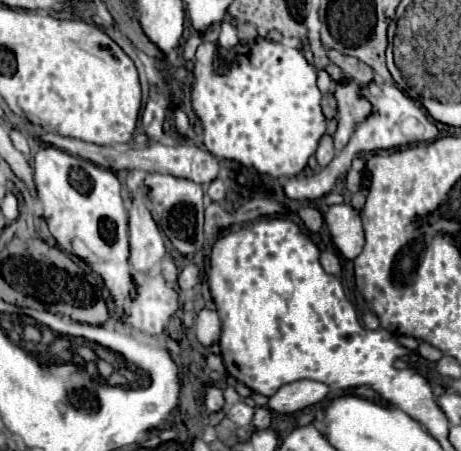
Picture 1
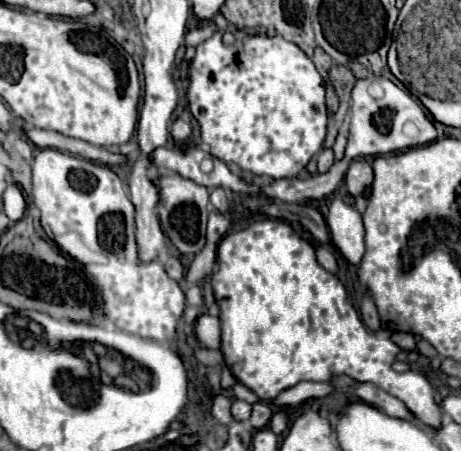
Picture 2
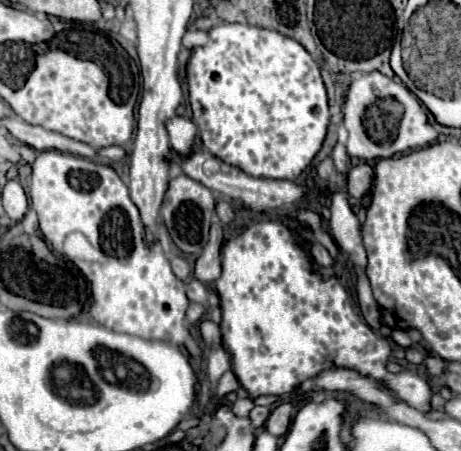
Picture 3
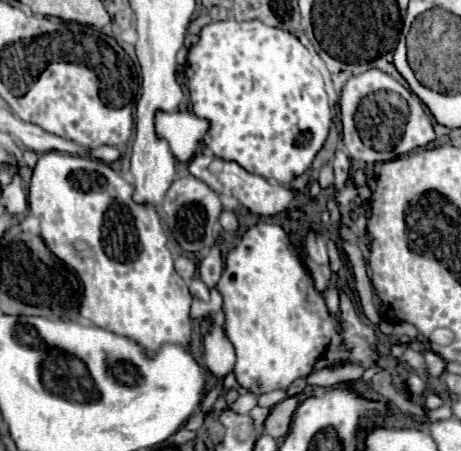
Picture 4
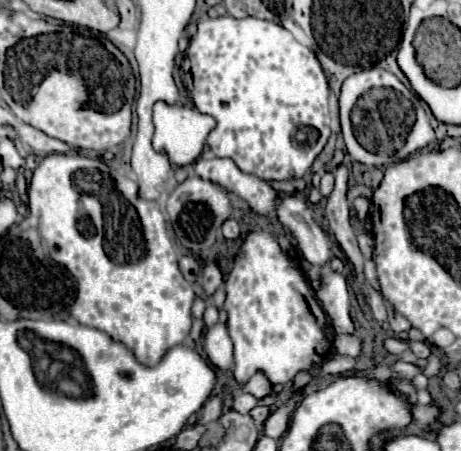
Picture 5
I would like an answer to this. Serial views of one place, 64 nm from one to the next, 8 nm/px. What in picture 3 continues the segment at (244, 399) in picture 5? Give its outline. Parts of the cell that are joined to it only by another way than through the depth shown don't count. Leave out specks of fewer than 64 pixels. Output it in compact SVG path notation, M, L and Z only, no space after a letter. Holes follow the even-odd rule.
M238 398L238 400L232 404L232 412L234 412L236 416L248 416L252 408L254 408L254 400L252 400L252 398Z

